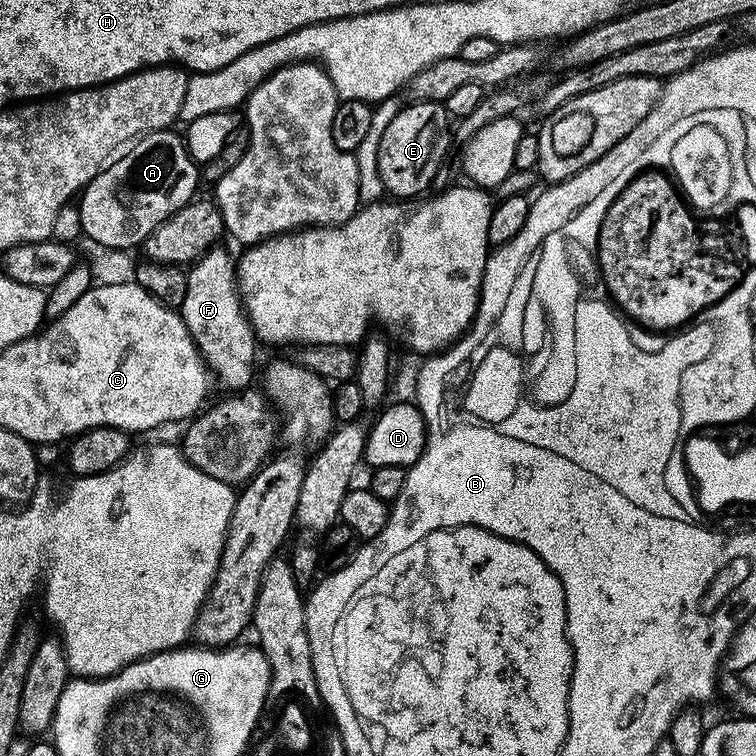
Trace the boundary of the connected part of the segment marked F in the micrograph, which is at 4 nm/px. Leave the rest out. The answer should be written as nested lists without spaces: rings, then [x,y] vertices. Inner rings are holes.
[[[213,246],[187,273],[186,302],[182,302],[179,314],[215,383],[229,388],[229,393],[239,393],[253,383],[258,341],[236,282],[236,260],[224,246]]]

